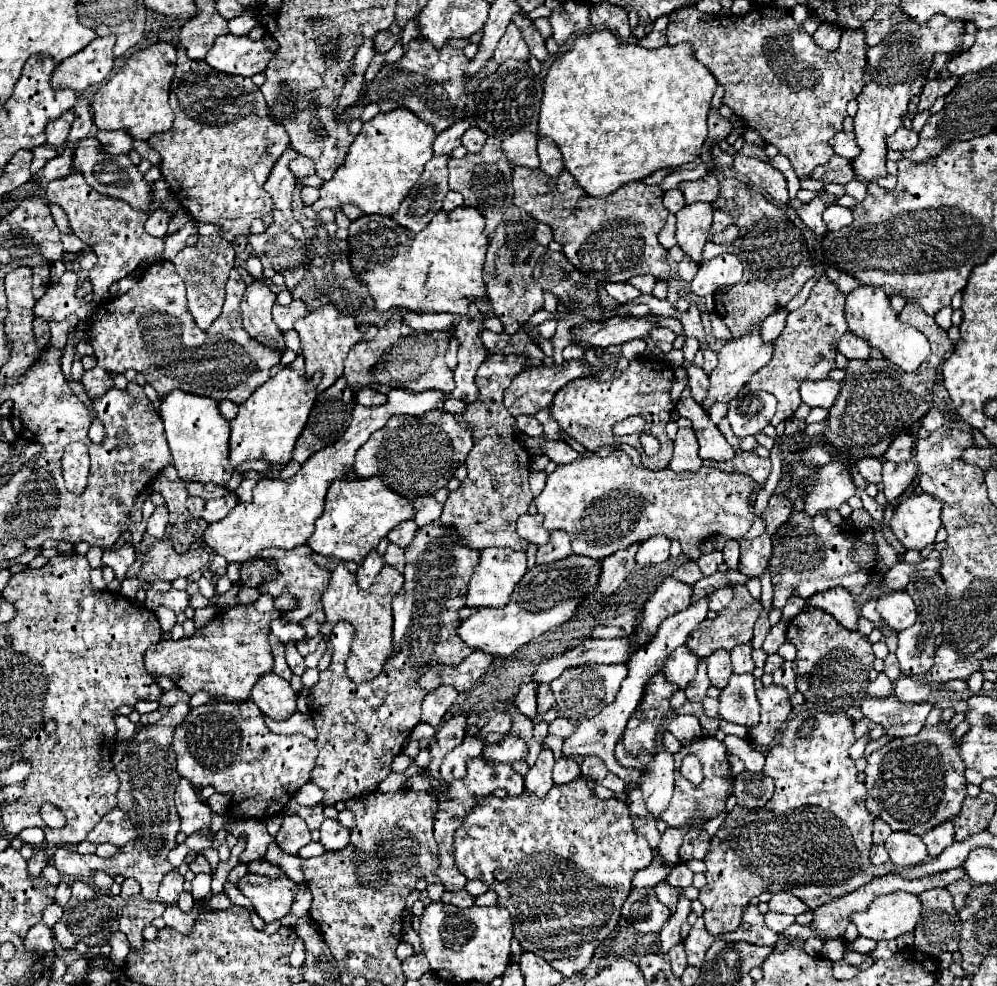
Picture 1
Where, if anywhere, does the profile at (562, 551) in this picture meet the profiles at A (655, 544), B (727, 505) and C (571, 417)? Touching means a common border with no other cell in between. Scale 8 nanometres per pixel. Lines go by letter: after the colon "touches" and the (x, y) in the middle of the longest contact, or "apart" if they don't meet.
A: apart
B: touches (568, 535)
C: apart

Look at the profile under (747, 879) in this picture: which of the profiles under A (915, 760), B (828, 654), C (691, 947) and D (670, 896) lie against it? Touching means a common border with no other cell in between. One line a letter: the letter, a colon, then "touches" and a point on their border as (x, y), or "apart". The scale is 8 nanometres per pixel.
A: touches (865, 801)
B: touches (827, 711)
C: touches (705, 927)
D: apart

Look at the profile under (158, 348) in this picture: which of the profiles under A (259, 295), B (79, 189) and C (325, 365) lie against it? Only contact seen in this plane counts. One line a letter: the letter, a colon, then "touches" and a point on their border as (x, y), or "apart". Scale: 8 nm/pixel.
A: touches (249, 334)
B: touches (103, 300)
C: apart

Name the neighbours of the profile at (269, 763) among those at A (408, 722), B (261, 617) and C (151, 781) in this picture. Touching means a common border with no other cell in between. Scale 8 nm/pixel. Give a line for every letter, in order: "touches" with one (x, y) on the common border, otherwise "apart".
A: touches (315, 759)
B: touches (240, 701)
C: touches (173, 749)

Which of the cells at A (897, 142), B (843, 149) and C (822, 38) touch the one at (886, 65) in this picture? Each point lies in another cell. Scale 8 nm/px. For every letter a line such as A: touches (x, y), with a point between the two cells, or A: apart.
A: touches (889, 135)
B: touches (857, 146)
C: apart

